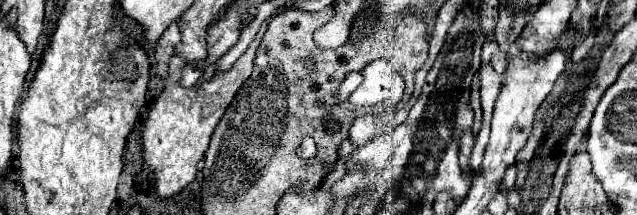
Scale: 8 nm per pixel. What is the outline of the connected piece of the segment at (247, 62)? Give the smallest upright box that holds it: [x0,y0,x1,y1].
[141,17,272,199]

